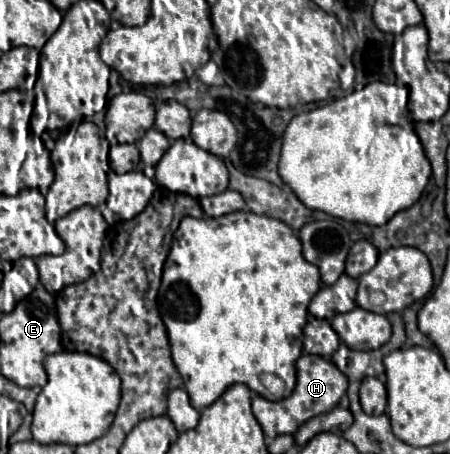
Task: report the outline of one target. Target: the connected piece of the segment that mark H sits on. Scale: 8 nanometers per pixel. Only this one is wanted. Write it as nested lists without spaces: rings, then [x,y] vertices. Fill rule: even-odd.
[[[302,355],[296,361],[296,387],[292,391],[290,397],[282,399],[282,401],[268,401],[260,395],[254,395],[252,399],[252,413],[256,417],[256,421],[260,423],[264,435],[268,437],[278,437],[278,435],[288,435],[288,433],[296,433],[296,429],[308,421],[314,415],[326,413],[332,407],[336,407],[342,399],[342,395],[346,393],[348,387],[348,379],[346,375],[332,365],[328,359],[320,357],[320,355]]]

